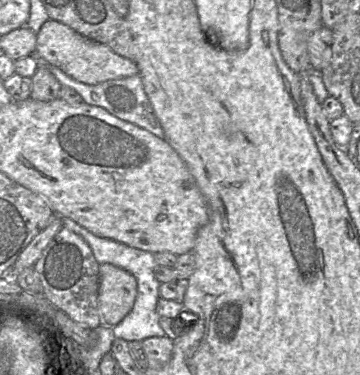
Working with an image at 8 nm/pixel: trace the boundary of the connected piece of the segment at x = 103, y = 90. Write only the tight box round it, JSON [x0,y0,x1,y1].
[48,66,164,139]

